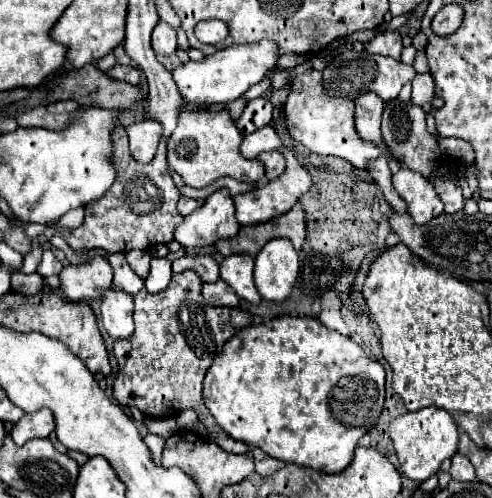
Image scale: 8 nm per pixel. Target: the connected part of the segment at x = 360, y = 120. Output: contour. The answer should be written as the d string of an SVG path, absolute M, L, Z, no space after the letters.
M365 92L355 100L355 126L357 132L375 144L379 144L381 138L381 114L383 114L385 102L375 96L375 92Z

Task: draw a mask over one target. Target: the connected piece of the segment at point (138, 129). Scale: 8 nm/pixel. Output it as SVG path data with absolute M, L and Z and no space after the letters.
M141 120L135 122L127 128L127 136L131 142L131 154L137 162L151 162L155 152L157 152L157 144L163 136L163 126L155 120Z

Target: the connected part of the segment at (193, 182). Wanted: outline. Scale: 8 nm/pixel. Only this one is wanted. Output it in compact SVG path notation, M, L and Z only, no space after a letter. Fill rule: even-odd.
M225 108L211 112L183 112L177 118L177 128L167 140L167 160L169 166L191 188L205 188L221 176L231 176L239 182L255 186L265 178L265 168L259 160L247 160L241 156L241 142L243 136L235 128L235 122L229 118Z

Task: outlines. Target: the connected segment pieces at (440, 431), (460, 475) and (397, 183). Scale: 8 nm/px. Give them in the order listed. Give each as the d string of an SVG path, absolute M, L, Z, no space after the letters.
M427 406L417 412L407 412L395 418L389 426L389 432L401 464L401 472L413 482L425 482L429 476L437 474L441 462L457 452L457 442L459 442L457 424L453 416L447 414L447 410L441 410L437 406Z
M455 454L451 458L451 470L449 470L449 474L455 480L461 480L461 482L475 480L475 468L473 468L473 464L463 454Z
M401 168L393 174L393 186L409 206L409 214L417 224L427 224L443 212L443 202L433 184L419 172Z

